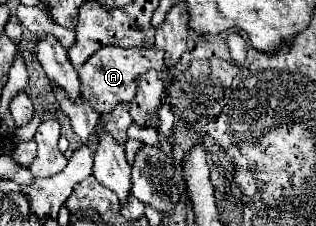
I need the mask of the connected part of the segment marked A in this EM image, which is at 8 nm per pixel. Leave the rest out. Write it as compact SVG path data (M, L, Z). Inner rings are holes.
M103 46L95 56L91 56L79 70L79 82L81 82L81 96L91 102L93 108L99 108L101 112L111 112L121 102L131 102L137 92L137 78L145 74L147 70L163 70L163 52L155 46L145 48L119 48L119 46Z

